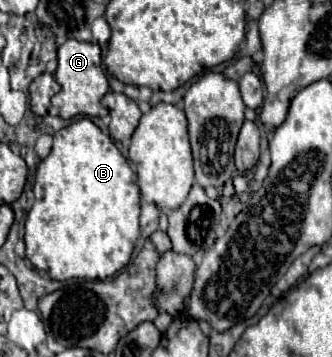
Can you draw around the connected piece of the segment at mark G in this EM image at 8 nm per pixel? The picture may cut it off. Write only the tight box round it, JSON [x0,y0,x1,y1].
[52,40,110,118]

